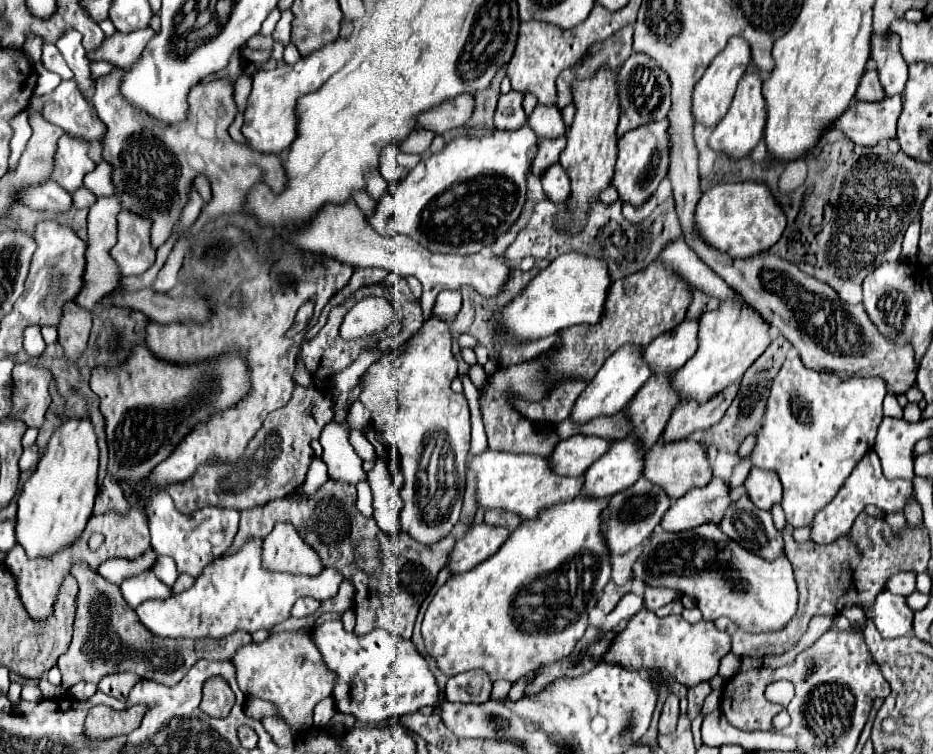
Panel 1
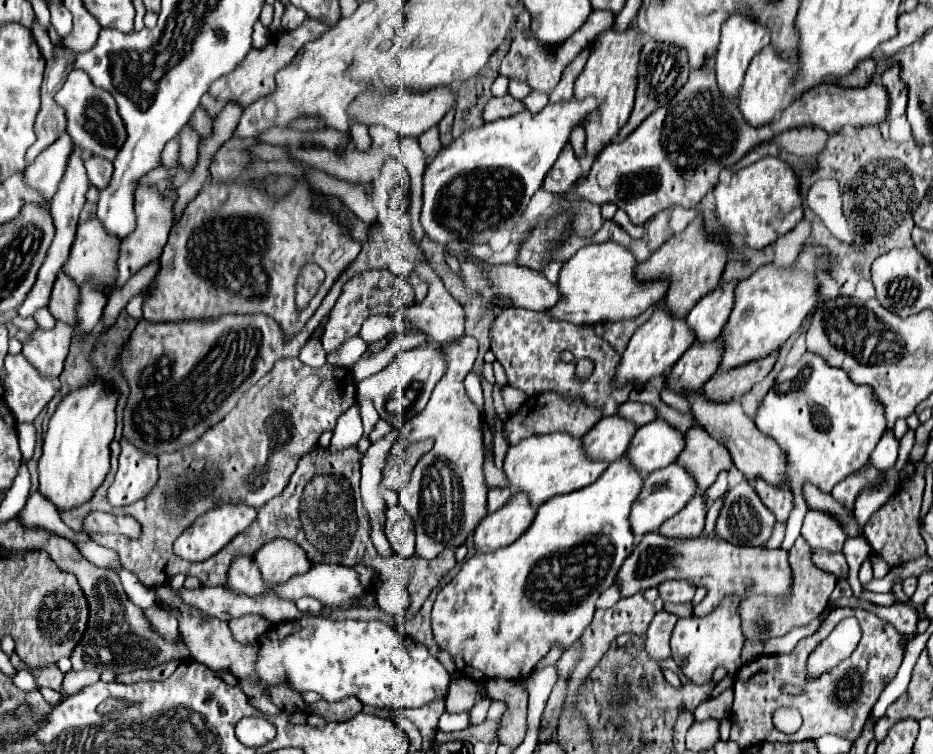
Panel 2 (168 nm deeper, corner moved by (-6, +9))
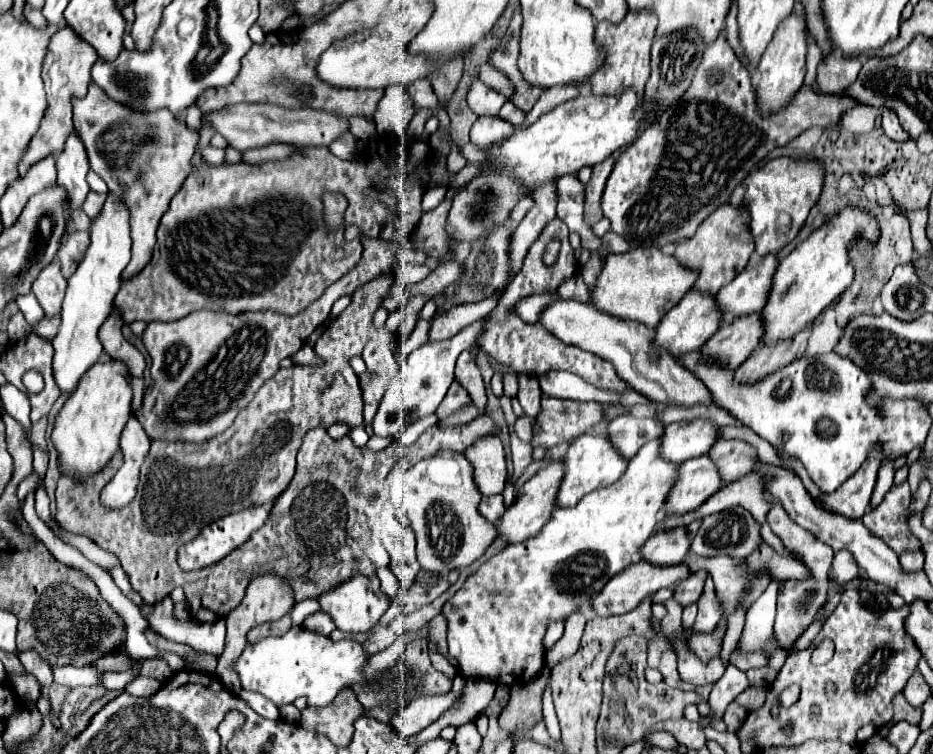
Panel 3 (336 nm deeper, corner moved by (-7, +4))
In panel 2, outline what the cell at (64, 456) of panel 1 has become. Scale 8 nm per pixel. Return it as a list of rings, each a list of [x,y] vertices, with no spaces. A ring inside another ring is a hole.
[[[93,382],[85,388],[71,390],[51,416],[37,472],[39,492],[51,500],[57,510],[85,504],[103,484],[109,472],[109,444],[115,434],[115,404],[117,394],[101,382]]]

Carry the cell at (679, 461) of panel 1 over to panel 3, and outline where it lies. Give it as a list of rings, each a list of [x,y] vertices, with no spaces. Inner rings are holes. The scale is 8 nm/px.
[[[718,439],[716,445],[710,449],[710,457],[718,465],[724,483],[736,481],[758,469],[758,453],[746,441]]]

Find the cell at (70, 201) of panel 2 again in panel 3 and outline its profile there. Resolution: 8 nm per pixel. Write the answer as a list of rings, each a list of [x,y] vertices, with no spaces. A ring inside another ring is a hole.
[[[72,131],[64,149],[56,155],[56,169],[58,169],[58,183],[68,191],[70,207],[82,207],[90,187],[86,183],[88,173],[88,157],[84,143],[80,137]]]

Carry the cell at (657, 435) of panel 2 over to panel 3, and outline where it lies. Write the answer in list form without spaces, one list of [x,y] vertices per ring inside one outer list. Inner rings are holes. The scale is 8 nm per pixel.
[[[706,419],[680,421],[666,425],[662,439],[662,457],[674,463],[684,463],[692,457],[706,455],[718,441],[718,425]]]

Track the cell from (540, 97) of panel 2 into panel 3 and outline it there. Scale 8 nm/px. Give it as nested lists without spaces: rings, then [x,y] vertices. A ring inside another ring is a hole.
[[[506,101],[506,103],[504,103],[504,107],[498,111],[498,117],[500,117],[502,121],[512,123],[514,127],[518,127],[518,125],[524,121],[524,113],[522,113],[520,109],[516,109],[510,101]]]

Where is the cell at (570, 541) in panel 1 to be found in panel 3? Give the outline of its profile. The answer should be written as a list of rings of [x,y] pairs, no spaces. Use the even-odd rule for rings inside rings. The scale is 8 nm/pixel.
[[[660,439],[648,441],[636,457],[630,459],[626,473],[612,485],[596,489],[582,497],[576,507],[552,511],[550,521],[528,541],[508,545],[502,553],[484,563],[478,573],[470,575],[464,587],[444,605],[442,615],[448,619],[448,649],[458,659],[460,675],[466,679],[488,679],[496,685],[530,683],[544,665],[544,633],[550,619],[568,617],[588,603],[610,579],[628,565],[638,561],[640,547],[652,535],[658,513],[678,477],[678,463],[660,457]]]

